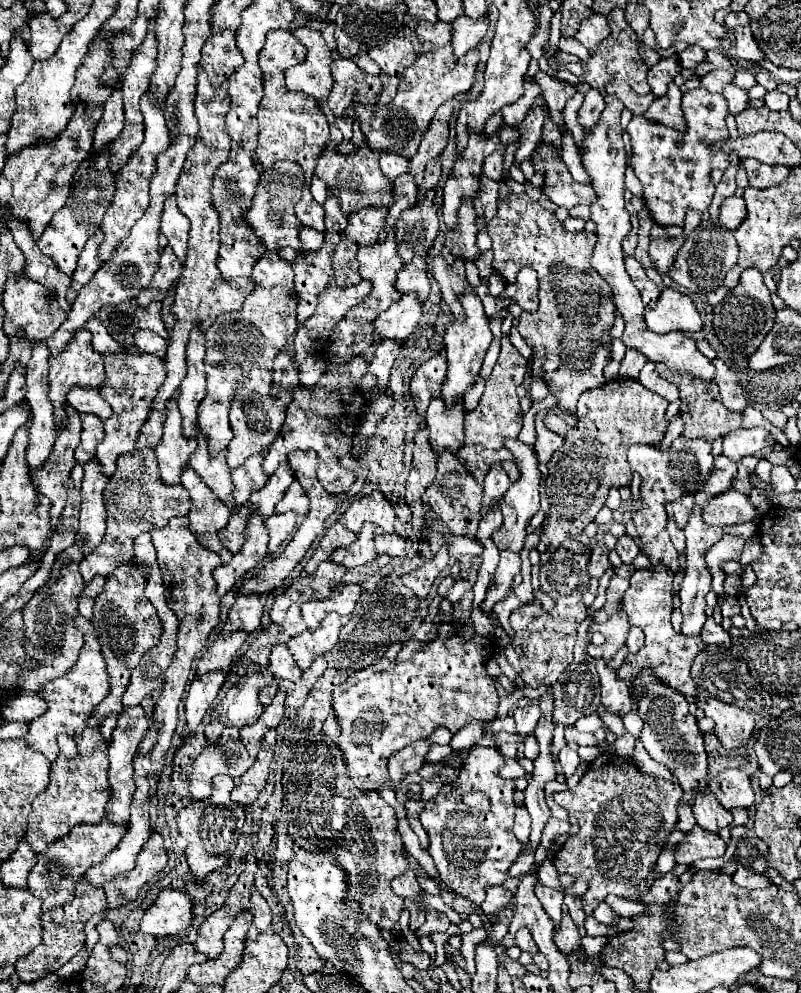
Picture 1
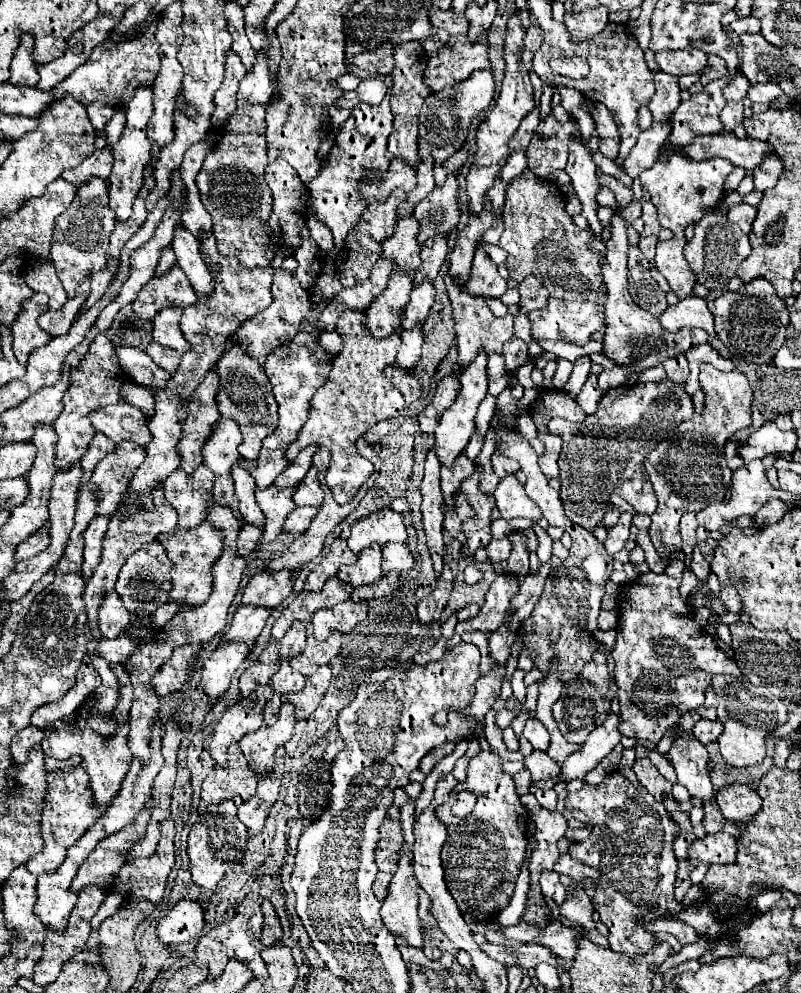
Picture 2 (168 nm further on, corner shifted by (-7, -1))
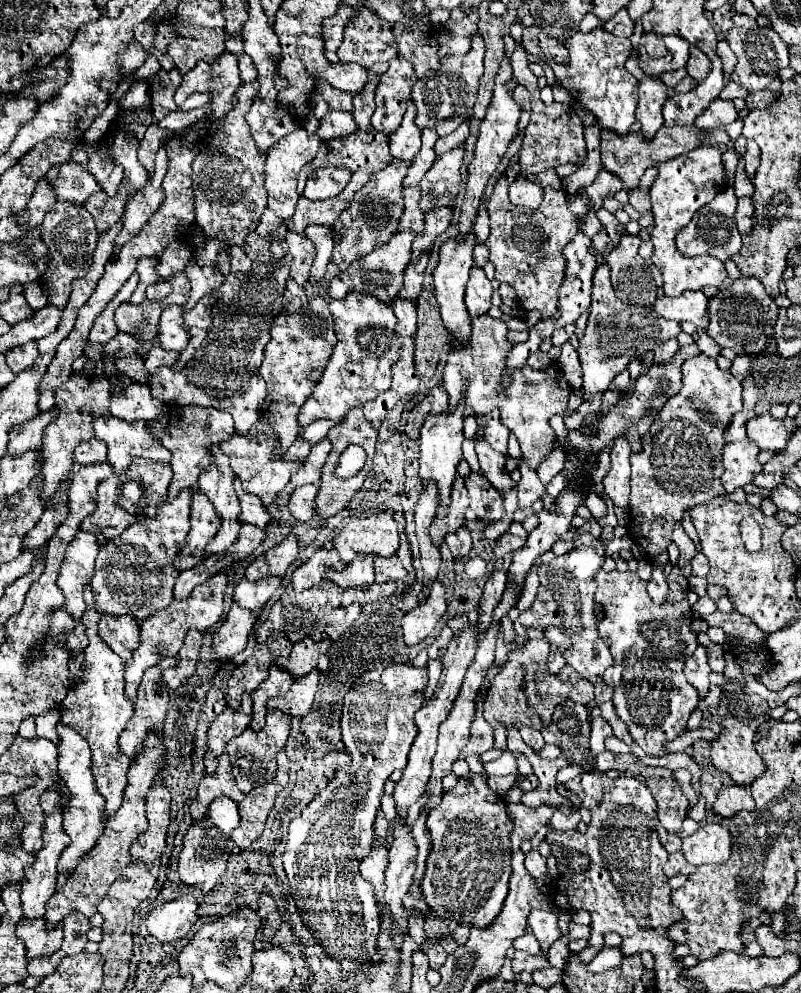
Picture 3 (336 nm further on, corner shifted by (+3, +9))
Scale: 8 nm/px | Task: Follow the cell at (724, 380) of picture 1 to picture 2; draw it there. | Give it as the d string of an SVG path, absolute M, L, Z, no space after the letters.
M701 364L699 382L705 392L705 410L683 422L671 438L661 440L643 460L659 500L657 510L651 516L649 538L659 556L665 560L671 560L671 556L681 550L679 518L685 512L699 512L707 506L707 500L711 504L725 498L733 472L727 468L723 446L737 430L751 426L753 392L743 372L721 372L711 364Z

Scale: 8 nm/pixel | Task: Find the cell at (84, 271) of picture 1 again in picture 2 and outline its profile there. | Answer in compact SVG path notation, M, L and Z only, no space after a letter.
M85 276L81 280L81 286L77 288L77 294L73 298L69 298L61 310L49 310L49 312L45 312L45 314L39 316L39 326L43 330L51 332L51 336L61 336L61 334L69 332L73 318L79 314L81 306L87 300L89 284L91 284L91 280L89 280L89 276Z

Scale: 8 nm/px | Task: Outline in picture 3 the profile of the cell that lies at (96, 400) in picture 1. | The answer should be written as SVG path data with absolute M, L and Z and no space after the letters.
M115 416L97 418L93 422L93 430L95 438L107 444L107 462L113 466L115 474L125 472L133 458L145 458L161 464L171 462L171 452L139 422L125 422Z

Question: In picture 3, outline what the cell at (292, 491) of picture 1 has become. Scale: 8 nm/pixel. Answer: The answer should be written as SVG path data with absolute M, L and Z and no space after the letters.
M325 438L317 446L313 446L311 454L303 462L303 466L293 474L291 482L293 486L303 486L303 484L319 484L321 482L321 466L325 464L325 458L331 452L331 442Z

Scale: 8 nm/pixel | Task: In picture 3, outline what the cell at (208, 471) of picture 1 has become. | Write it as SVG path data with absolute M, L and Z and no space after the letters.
M235 480L235 492L241 500L241 522L243 524L253 524L261 530L267 530L269 524L271 524L271 516L269 516L265 504L257 496L251 496L249 492L245 492L241 488L239 480Z

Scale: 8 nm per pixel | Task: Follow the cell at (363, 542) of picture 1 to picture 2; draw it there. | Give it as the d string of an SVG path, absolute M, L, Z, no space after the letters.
M371 544L371 548L363 548L363 552L359 552L357 564L339 568L337 578L353 586L361 586L379 580L381 574L381 548L379 544Z

